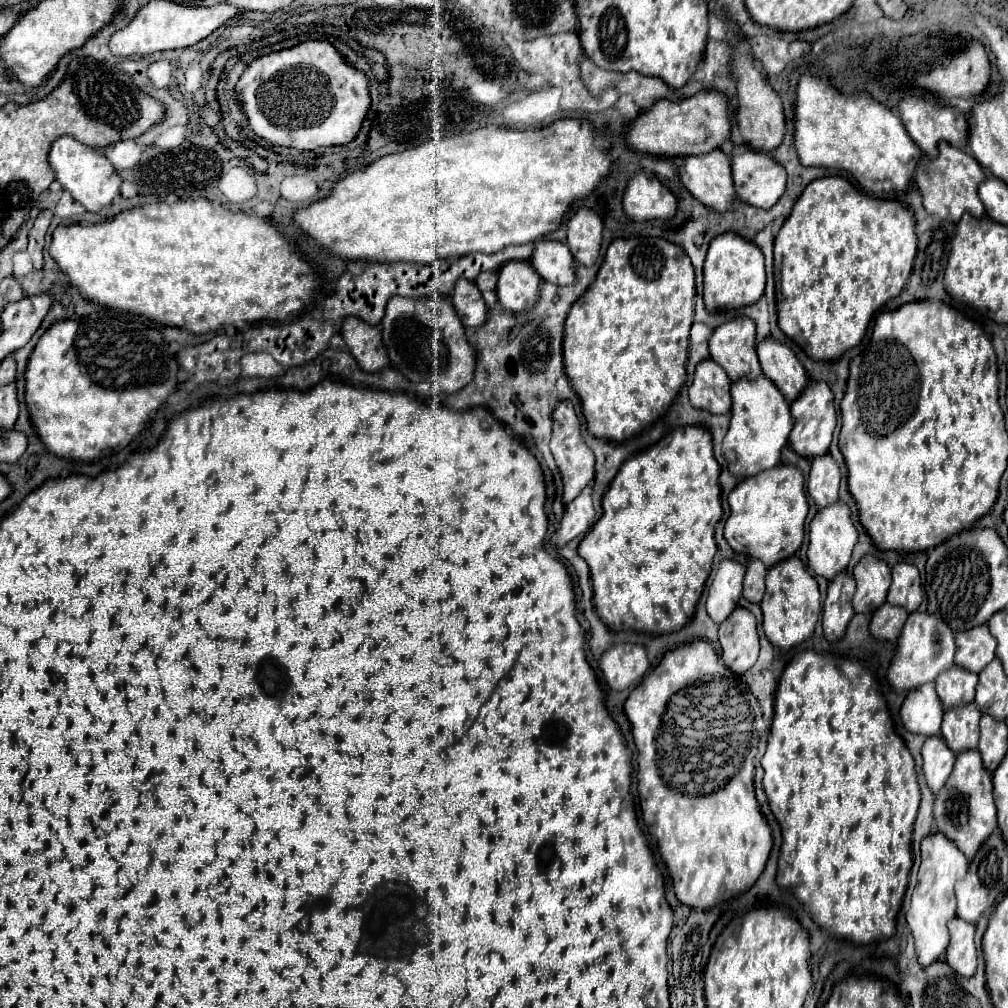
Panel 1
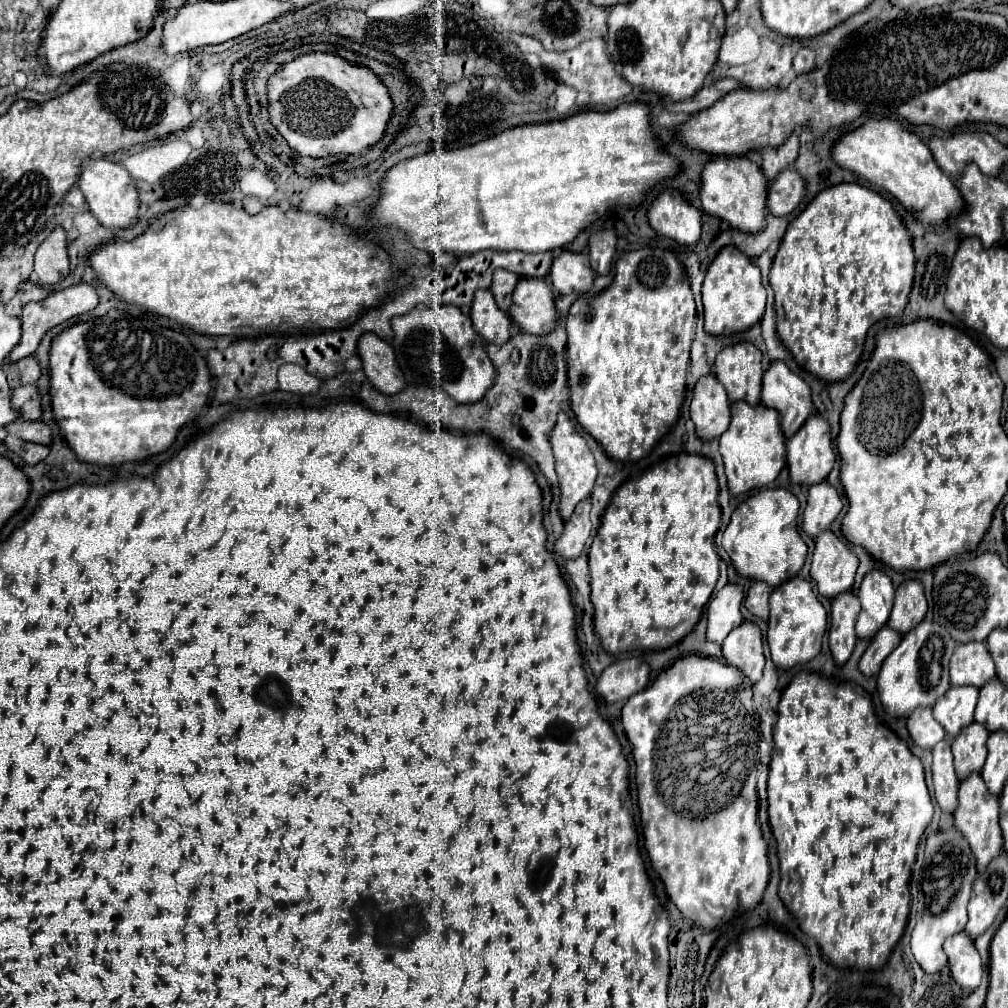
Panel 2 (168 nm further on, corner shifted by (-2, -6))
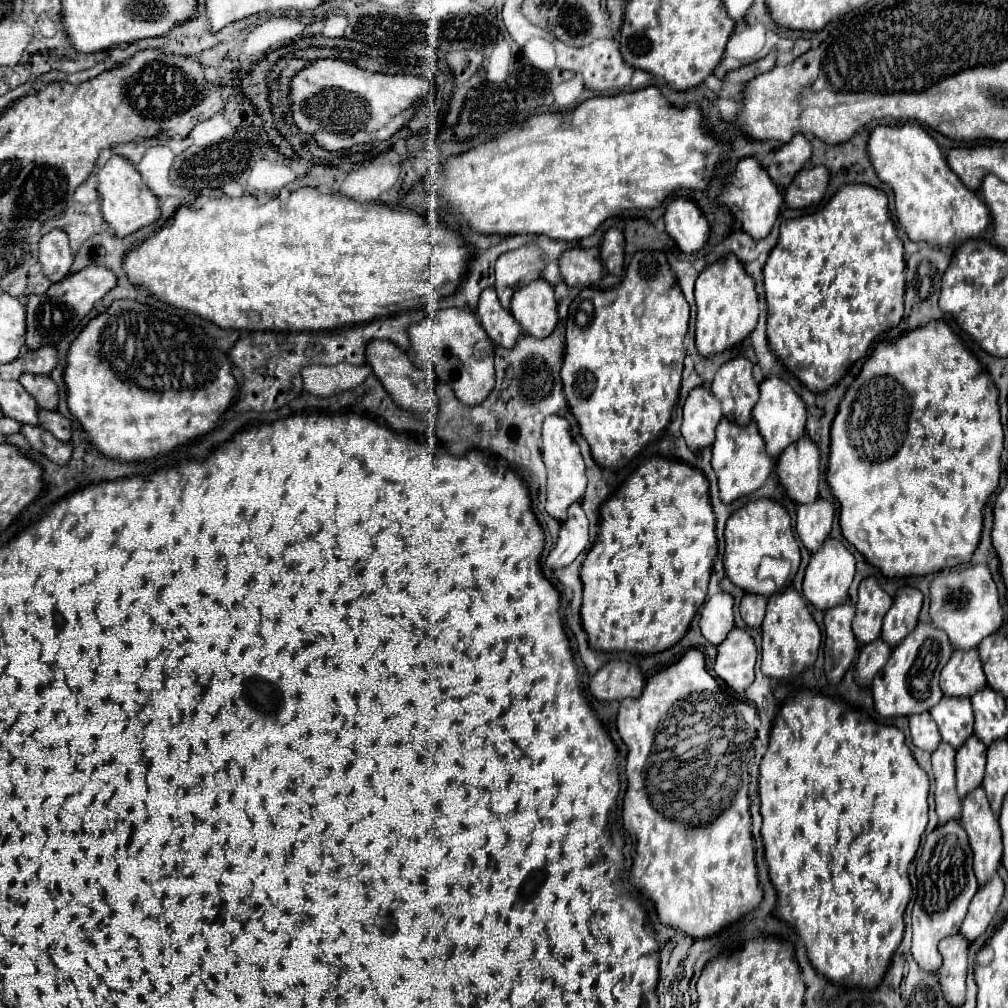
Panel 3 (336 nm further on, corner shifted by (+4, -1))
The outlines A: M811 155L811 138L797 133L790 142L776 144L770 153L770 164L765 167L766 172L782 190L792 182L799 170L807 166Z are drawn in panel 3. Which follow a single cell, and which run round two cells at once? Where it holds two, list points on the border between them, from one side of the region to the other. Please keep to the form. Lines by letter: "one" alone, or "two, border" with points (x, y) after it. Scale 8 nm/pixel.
A: one

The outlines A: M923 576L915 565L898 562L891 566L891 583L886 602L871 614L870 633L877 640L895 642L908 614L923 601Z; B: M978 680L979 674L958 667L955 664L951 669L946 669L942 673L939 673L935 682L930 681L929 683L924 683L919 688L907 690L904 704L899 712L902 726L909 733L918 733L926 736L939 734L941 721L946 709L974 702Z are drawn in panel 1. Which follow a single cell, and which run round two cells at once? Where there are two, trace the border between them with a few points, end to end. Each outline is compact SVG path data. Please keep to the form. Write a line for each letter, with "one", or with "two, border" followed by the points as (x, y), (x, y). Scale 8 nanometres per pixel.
A: two, border (886, 602), (898, 604), (909, 613)
B: two, border (935, 682), (934, 687), (944, 710)

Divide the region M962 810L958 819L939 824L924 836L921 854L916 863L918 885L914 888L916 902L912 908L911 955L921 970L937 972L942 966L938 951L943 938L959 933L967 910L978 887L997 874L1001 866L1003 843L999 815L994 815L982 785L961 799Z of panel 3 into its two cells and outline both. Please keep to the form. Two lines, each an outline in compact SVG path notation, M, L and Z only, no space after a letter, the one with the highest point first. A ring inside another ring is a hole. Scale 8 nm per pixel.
M982 785L971 790L965 798L961 799L961 802L962 810L959 824L966 832L973 852L973 872L979 886L983 886L989 878L997 874L997 869L1001 866L1003 843L999 828L999 815L994 815Z
M958 819L936 826L932 832L924 836L922 846L922 853L915 860L918 885L914 888L916 902L911 916L911 955L921 970L937 972L943 961L938 951L939 942L943 941L943 938L959 933L979 884L973 872L973 852Z

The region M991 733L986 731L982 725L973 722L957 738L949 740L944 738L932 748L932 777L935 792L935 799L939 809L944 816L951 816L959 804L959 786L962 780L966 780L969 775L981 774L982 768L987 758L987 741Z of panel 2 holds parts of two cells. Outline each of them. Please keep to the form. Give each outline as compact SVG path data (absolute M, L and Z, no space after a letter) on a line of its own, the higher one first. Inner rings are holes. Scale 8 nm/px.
M973 722L951 740L956 776L960 782L969 775L981 774L987 758L987 741L991 733Z
M944 738L932 748L932 777L935 799L944 816L951 816L959 804L960 780L956 776L951 740Z

